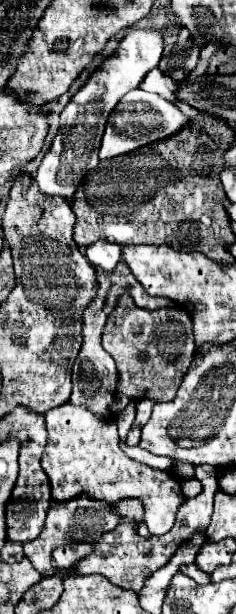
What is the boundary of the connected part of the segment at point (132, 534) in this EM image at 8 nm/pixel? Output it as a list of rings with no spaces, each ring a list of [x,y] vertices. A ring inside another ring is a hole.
[[[197,466],[195,468],[195,478],[203,484],[203,490],[201,490],[201,494],[197,494],[195,498],[187,498],[179,506],[175,526],[167,534],[163,534],[159,538],[155,538],[155,536],[143,538],[143,536],[137,534],[137,530],[135,530],[135,526],[131,522],[121,522],[115,530],[103,534],[93,544],[91,556],[81,560],[81,564],[77,566],[79,574],[103,574],[115,586],[135,590],[135,592],[141,590],[145,586],[143,582],[155,570],[165,566],[173,558],[173,554],[183,544],[187,544],[191,540],[191,536],[195,532],[205,532],[207,526],[209,526],[209,520],[211,520],[211,514],[213,514],[213,496],[217,492],[217,472],[215,472],[213,466]]]

